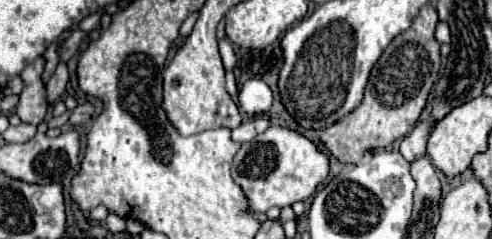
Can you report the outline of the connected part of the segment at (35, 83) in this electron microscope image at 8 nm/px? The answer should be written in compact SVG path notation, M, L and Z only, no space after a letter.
M43 57L35 59L33 63L29 63L29 67L25 67L25 71L21 71L25 89L21 93L17 115L21 117L23 123L39 125L49 109L45 85L41 81L41 71L43 71Z

